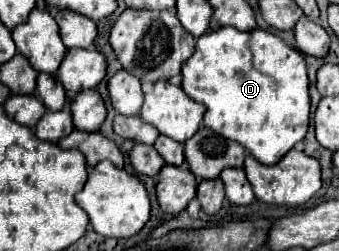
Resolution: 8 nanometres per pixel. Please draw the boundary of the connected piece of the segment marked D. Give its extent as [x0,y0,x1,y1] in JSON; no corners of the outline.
[181,27,311,163]

